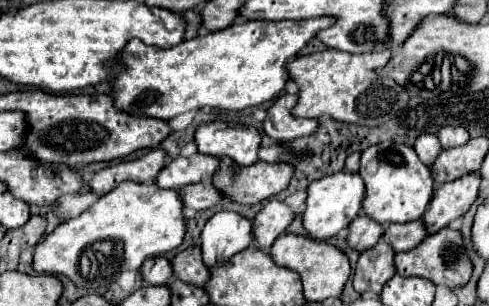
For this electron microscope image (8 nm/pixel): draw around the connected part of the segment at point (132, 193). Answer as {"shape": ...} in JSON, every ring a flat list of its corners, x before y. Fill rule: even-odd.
{"shape":[[120,183,110,193,102,195,94,205,90,205,82,215,58,225,50,235,44,237,34,247,32,269,48,275,68,277,76,287,96,289,102,283,112,283,122,271,138,271,148,257,162,255,176,249,184,239,184,207,178,191,158,189,154,183],[112,241,118,249,114,257,112,275,108,273,110,259,98,251,96,243]]}

